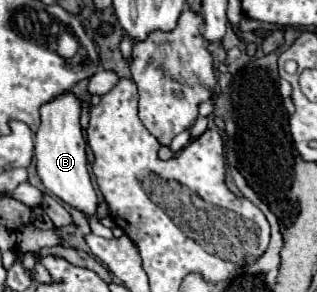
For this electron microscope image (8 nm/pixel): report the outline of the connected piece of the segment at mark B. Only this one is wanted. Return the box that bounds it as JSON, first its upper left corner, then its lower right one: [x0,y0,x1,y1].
[34,93,98,217]

